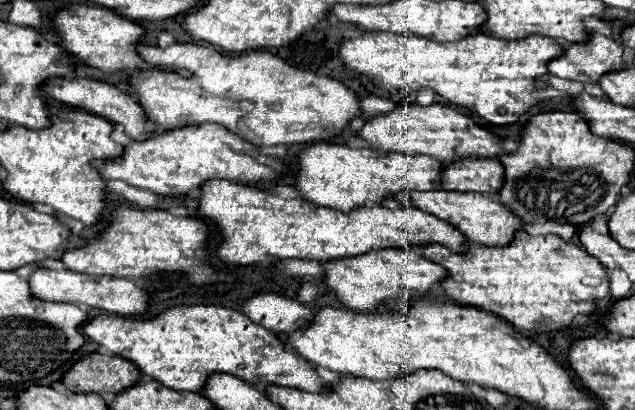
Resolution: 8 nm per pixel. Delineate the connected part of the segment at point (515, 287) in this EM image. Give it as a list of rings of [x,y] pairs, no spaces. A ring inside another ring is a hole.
[[[519,230],[507,246],[467,244],[463,252],[451,252],[443,244],[427,244],[417,246],[417,250],[427,260],[447,268],[441,288],[451,300],[491,312],[521,332],[569,326],[577,314],[589,316],[595,312],[595,298],[609,296],[603,264],[555,234],[533,236]],[[545,318],[549,320],[547,326],[543,324]]]

